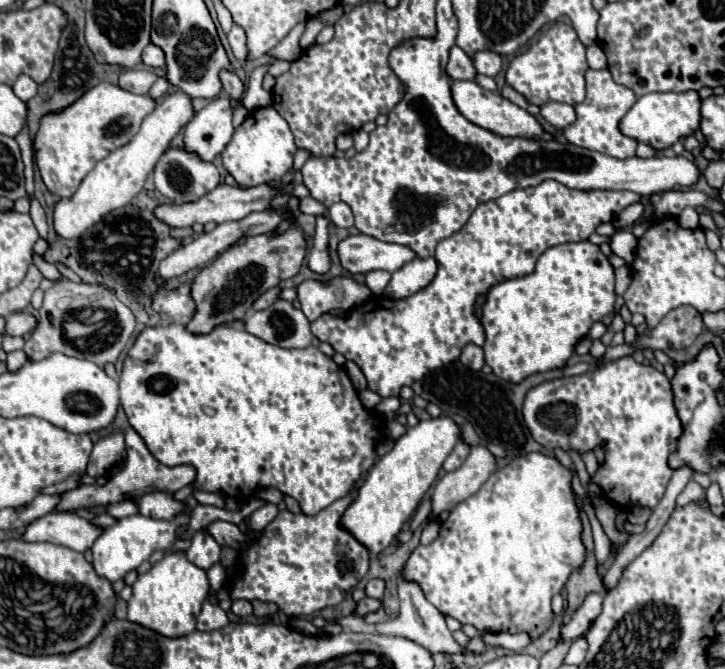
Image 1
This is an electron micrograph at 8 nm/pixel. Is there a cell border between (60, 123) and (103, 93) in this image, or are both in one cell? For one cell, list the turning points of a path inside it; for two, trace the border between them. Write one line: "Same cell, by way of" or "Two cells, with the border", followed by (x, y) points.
Same cell, by way of (96, 91)

